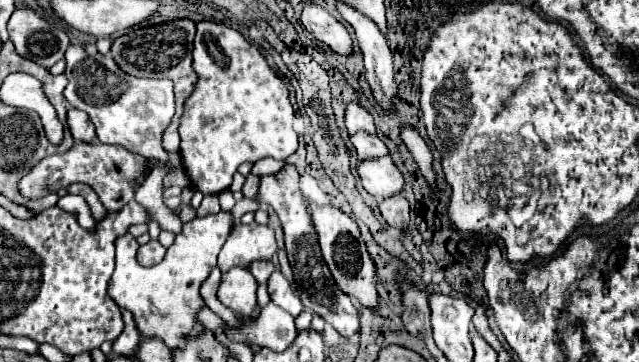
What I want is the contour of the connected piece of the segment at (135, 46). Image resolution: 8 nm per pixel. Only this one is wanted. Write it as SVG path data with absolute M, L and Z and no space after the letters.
M178 18L162 24L152 26L140 26L124 36L118 36L112 42L112 58L118 62L118 66L132 76L142 78L170 78L174 82L174 94L176 111L170 126L164 130L164 148L167 152L178 152L180 136L178 134L178 118L182 116L184 100L192 94L196 84L196 72L192 70L192 40L194 40L196 24L188 18Z

